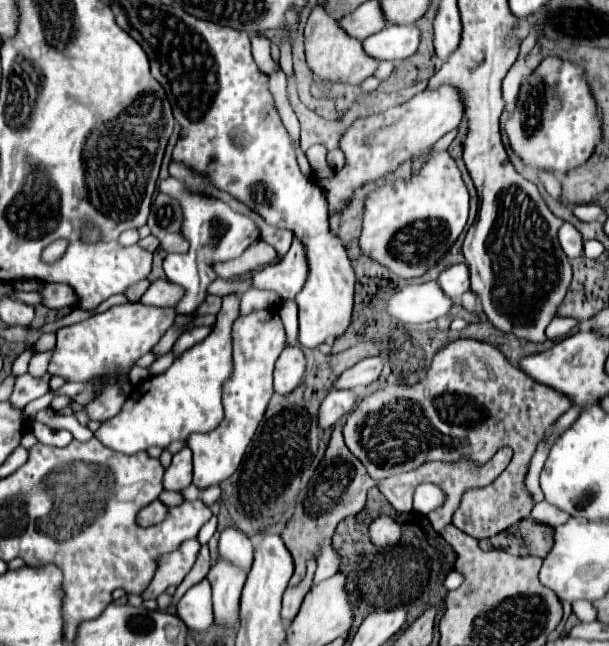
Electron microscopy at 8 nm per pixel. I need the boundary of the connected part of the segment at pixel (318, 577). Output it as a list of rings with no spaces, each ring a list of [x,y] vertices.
[[[332,541],[324,543],[324,545],[322,545],[322,553],[320,553],[320,557],[318,557],[318,567],[316,567],[314,583],[320,583],[320,581],[324,581],[324,579],[336,575],[338,563],[340,563],[340,557],[338,557],[338,553],[334,551]]]

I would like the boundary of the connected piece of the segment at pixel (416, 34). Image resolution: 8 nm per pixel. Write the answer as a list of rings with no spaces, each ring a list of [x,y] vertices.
[[[388,25],[380,33],[362,41],[364,53],[376,61],[398,61],[410,57],[420,43],[420,31],[414,25]]]

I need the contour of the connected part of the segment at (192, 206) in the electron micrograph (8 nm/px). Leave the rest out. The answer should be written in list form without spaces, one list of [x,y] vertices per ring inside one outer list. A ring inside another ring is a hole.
[[[168,177],[159,184],[161,192],[180,199],[182,203],[182,209],[184,212],[184,221],[182,227],[182,233],[184,237],[190,241],[190,247],[192,251],[198,253],[198,271],[200,269],[206,269],[206,273],[210,275],[208,279],[178,279],[178,277],[172,277],[176,283],[212,283],[218,275],[214,273],[214,263],[220,263],[220,261],[228,261],[228,259],[234,259],[238,255],[242,255],[242,251],[258,239],[258,227],[238,215],[236,211],[232,211],[230,207],[226,207],[222,201],[216,201],[216,199],[208,199],[208,197],[198,197],[198,195],[188,195],[184,193],[184,185],[180,181],[176,181],[173,177]]]

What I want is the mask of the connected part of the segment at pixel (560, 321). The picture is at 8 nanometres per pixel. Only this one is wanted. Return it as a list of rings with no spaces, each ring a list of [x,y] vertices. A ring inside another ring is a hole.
[[[554,317],[546,329],[546,337],[548,339],[558,339],[558,337],[566,337],[572,327],[576,325],[578,321],[576,319],[570,319],[570,317]]]

